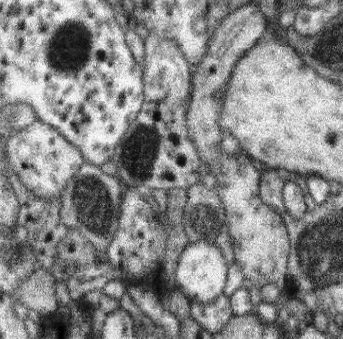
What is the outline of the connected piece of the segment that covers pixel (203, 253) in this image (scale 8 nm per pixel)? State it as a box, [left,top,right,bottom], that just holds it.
[176,241,230,303]

